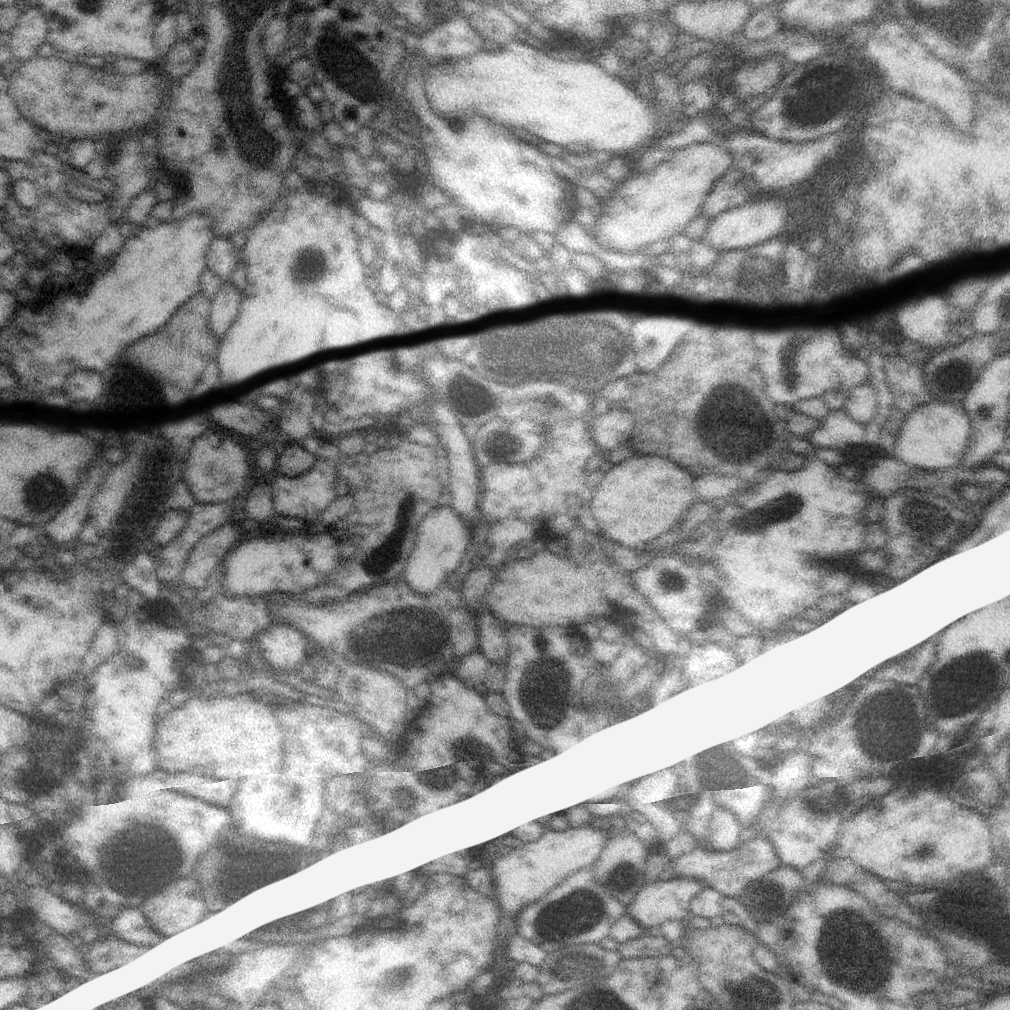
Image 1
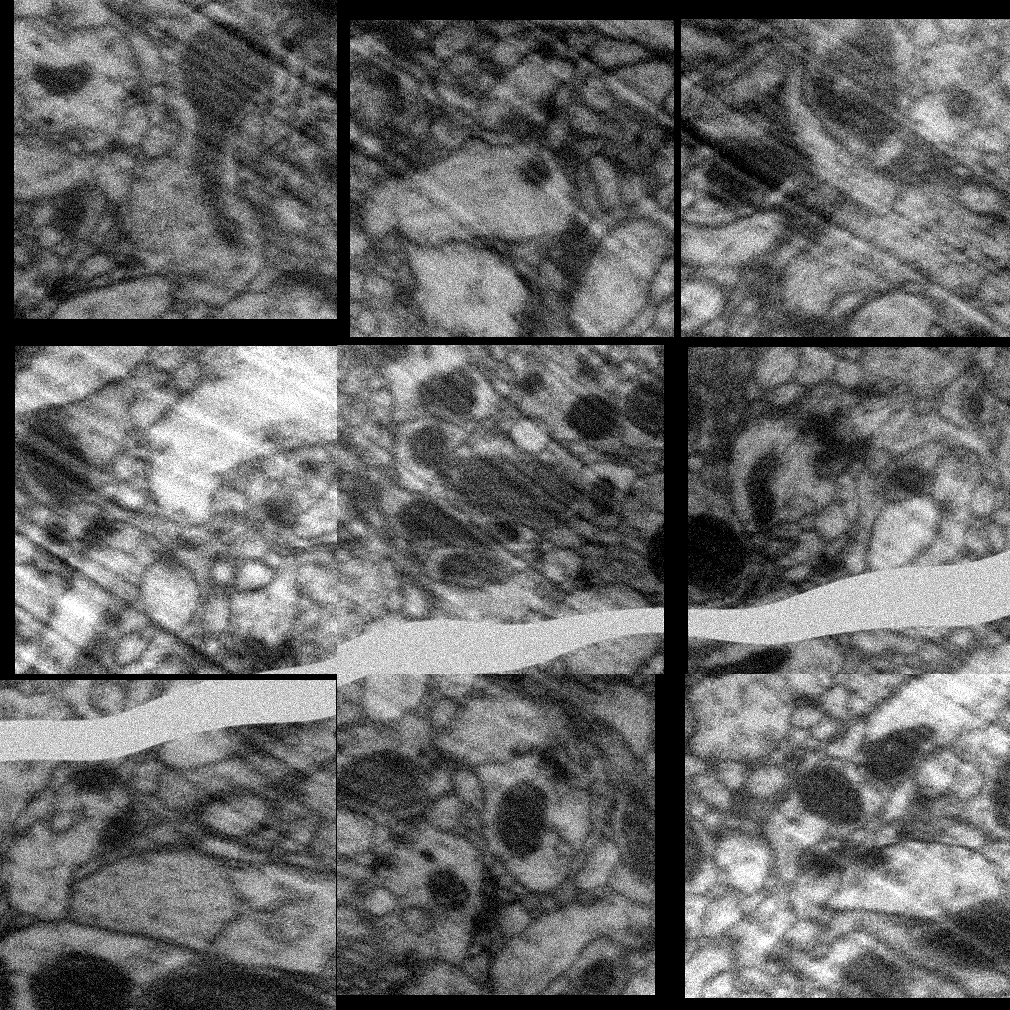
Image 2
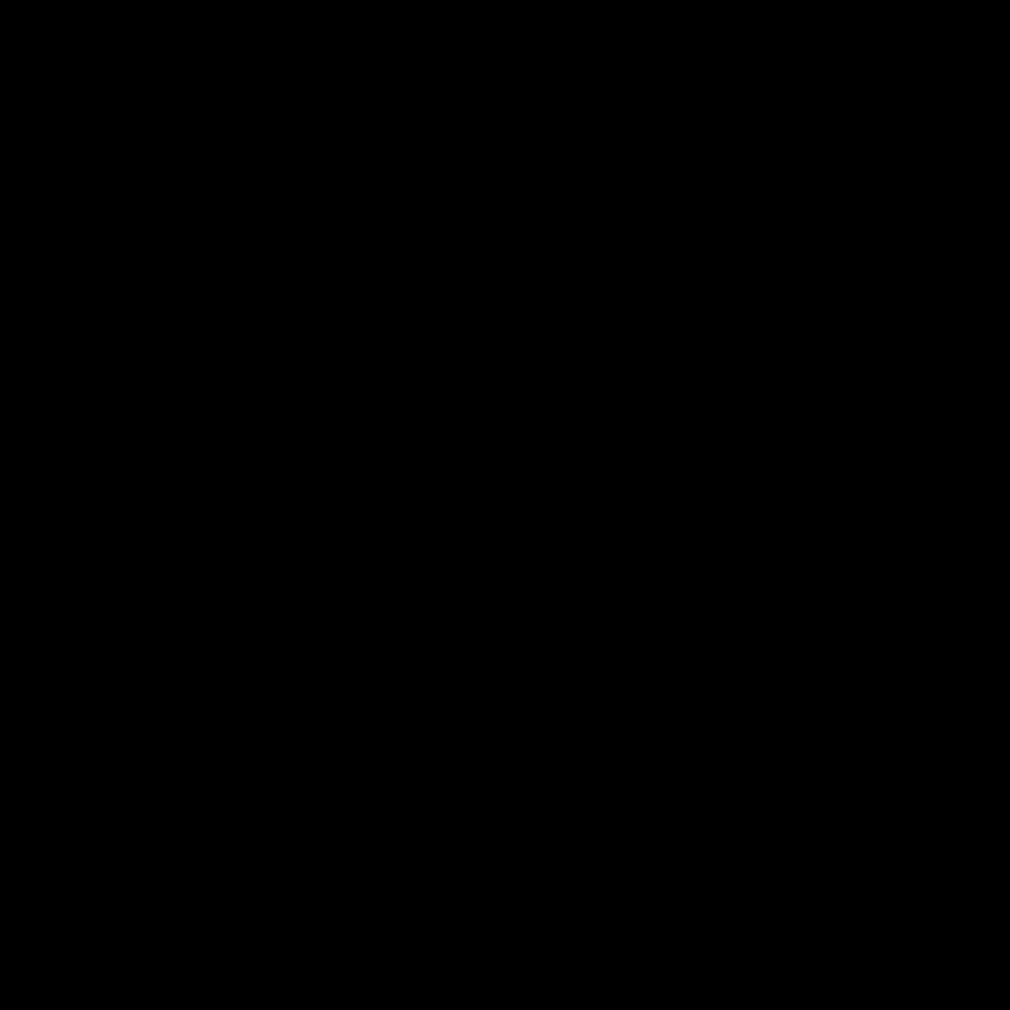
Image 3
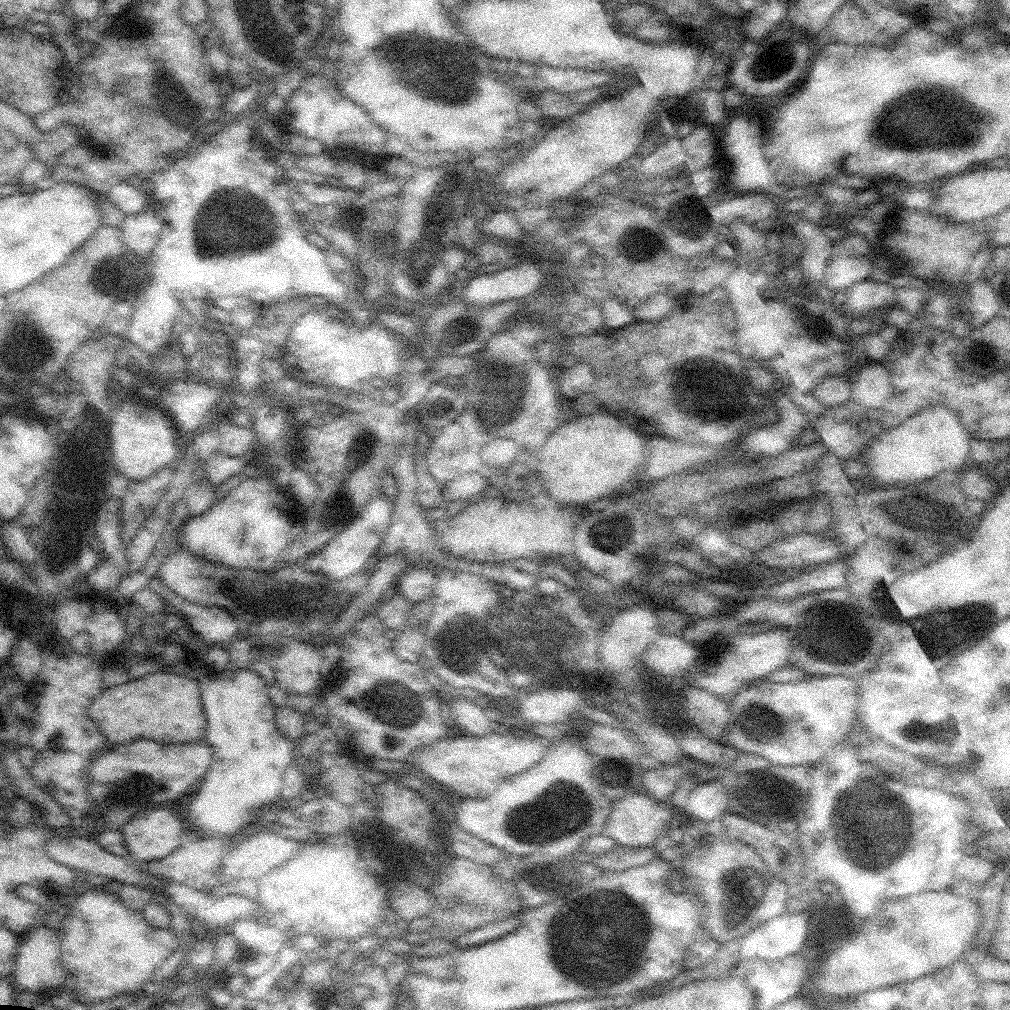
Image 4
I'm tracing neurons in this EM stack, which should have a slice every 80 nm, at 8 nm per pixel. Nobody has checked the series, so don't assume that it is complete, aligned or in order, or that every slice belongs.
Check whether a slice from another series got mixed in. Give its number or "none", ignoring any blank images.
none

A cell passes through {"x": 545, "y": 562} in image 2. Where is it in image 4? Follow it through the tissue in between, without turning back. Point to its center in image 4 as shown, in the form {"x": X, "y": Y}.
{"x": 574, "y": 382}

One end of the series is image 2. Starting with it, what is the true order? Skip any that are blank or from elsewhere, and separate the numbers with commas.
2, 1, 4

